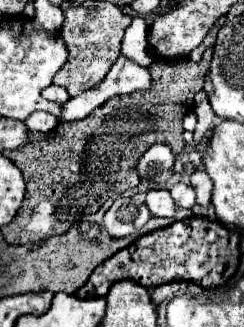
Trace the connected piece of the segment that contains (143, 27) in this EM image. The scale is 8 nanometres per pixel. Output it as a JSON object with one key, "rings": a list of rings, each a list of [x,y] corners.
{"rings":[[[134,17],[132,25],[126,29],[126,35],[122,39],[122,55],[130,57],[142,67],[150,67],[154,63],[154,57],[148,51],[148,23],[144,17]]]}

